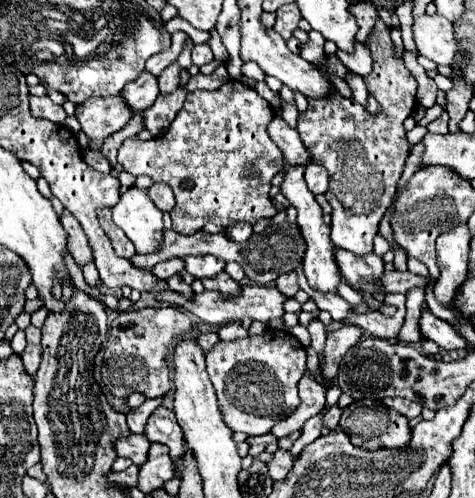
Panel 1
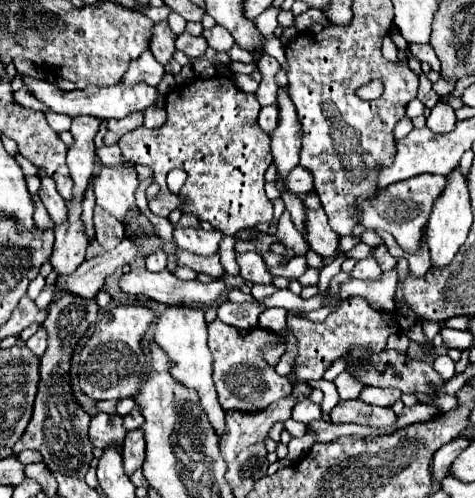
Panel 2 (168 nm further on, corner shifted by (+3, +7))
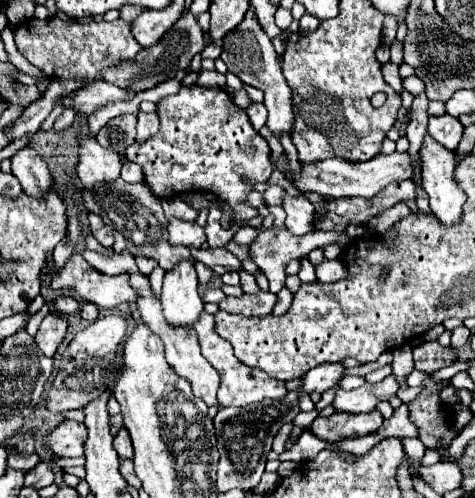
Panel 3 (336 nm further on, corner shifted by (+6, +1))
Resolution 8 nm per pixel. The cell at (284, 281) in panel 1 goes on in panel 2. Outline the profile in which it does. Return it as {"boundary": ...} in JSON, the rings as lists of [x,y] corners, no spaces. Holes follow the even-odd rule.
{"boundary":[[[236,253],[236,261],[238,261],[238,265],[240,265],[240,275],[242,275],[246,281],[272,285],[274,275],[268,271],[264,259],[262,259],[258,253]]]}

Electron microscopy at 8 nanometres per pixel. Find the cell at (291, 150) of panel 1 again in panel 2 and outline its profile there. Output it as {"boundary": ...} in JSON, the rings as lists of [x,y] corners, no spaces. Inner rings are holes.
{"boundary":[[[278,105],[262,107],[258,123],[266,133],[272,133],[272,129],[276,129],[276,125],[278,125]]]}

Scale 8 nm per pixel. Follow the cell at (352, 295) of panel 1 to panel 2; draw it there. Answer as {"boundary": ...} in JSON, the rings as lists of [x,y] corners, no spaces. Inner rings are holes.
{"boundary":[[[294,257],[288,265],[284,267],[270,267],[267,266],[268,270],[275,277],[284,276],[284,277],[294,277],[298,279],[306,269],[308,269],[308,263],[306,263],[306,257]]]}

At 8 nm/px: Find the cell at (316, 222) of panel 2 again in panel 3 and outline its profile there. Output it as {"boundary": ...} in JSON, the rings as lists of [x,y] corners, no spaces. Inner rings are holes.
{"boundary":[[[285,195],[283,199],[283,209],[287,213],[285,219],[285,227],[293,233],[293,235],[305,235],[313,231],[313,213],[315,207],[313,203],[305,197],[305,195]]]}

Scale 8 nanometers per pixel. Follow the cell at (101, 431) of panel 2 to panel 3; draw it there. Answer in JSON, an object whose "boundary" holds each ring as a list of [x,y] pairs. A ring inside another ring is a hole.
{"boundary":[[[63,421],[43,439],[43,449],[51,451],[57,459],[61,457],[81,457],[85,443],[85,425],[77,421]]]}

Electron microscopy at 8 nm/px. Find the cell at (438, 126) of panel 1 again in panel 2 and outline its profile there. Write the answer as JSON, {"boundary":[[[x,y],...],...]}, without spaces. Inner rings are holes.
{"boundary":[[[440,101],[440,103],[430,111],[430,115],[428,115],[428,119],[426,119],[426,125],[428,125],[434,133],[448,133],[448,131],[452,131],[452,127],[456,125],[454,109],[452,109],[448,103]]]}

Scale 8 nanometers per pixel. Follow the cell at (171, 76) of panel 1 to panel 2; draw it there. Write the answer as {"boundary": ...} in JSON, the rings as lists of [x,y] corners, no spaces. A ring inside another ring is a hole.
{"boundary":[[[166,21],[154,25],[154,29],[152,29],[150,51],[154,53],[156,61],[160,61],[162,65],[166,65],[166,63],[172,59],[174,51],[176,51],[176,47],[174,47],[174,39],[176,39],[176,37],[174,37],[174,33],[170,31],[170,27],[166,25]]]}

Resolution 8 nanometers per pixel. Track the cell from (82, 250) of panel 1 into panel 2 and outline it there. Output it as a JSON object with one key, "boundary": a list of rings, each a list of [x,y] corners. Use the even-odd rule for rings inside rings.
{"boundary":[[[38,171],[38,177],[42,181],[42,187],[40,187],[40,199],[50,215],[50,219],[56,223],[56,225],[64,225],[64,221],[68,221],[68,213],[66,213],[66,203],[64,199],[58,195],[56,191],[56,185],[50,177],[46,177],[42,171]]]}

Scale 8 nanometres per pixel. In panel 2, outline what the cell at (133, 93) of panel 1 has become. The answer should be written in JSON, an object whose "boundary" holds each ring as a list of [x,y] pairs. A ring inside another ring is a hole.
{"boundary":[[[24,77],[26,87],[40,99],[44,101],[54,113],[62,113],[68,117],[76,117],[76,115],[94,115],[100,119],[122,119],[128,113],[140,111],[140,109],[148,109],[154,101],[156,101],[156,89],[150,85],[124,85],[124,83],[116,83],[110,87],[86,87],[86,89],[74,89],[74,91],[62,91],[52,83],[46,81],[36,81],[30,77]]]}

